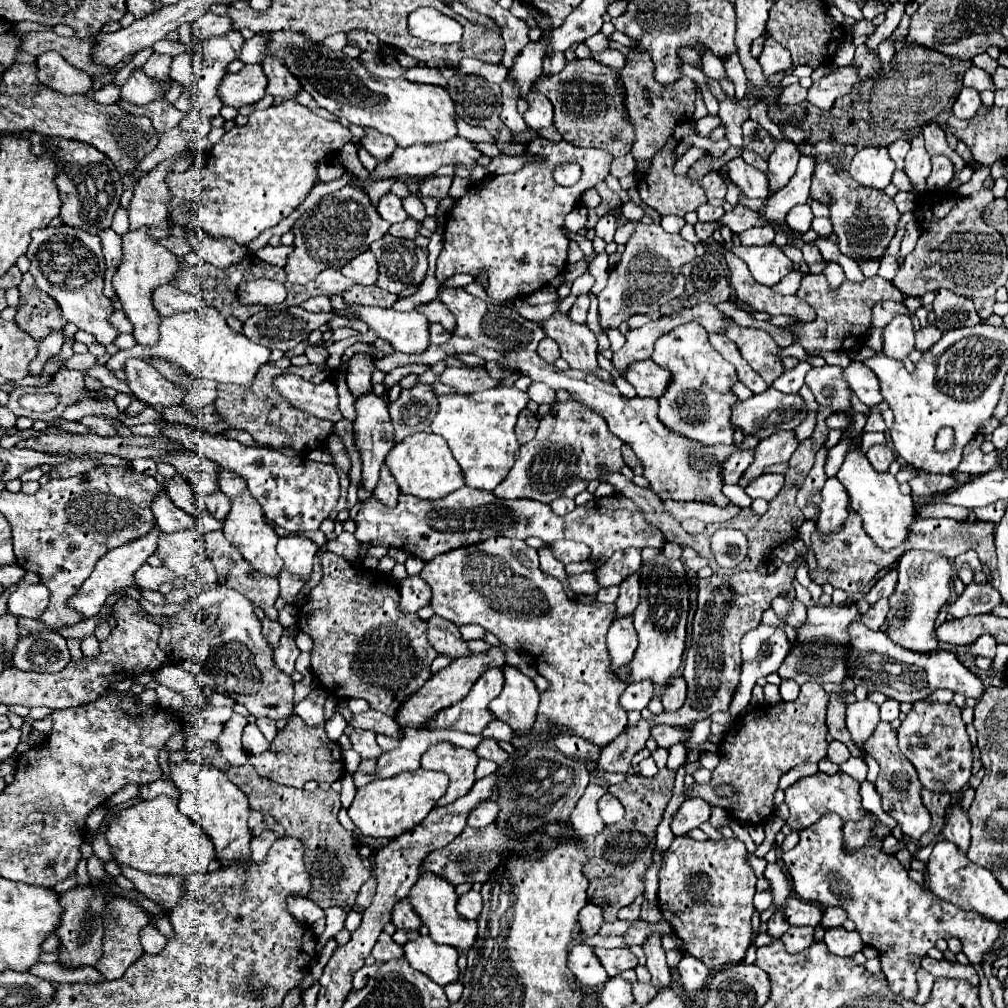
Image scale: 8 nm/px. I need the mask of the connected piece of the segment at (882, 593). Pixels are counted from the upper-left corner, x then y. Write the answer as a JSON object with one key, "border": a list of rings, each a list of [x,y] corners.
{"border":[[[892,569],[890,573],[886,573],[886,575],[868,591],[866,599],[868,599],[870,603],[876,603],[876,601],[882,599],[882,597],[890,597],[890,595],[894,593],[896,581],[898,581],[898,573],[896,573],[896,569]]]}

